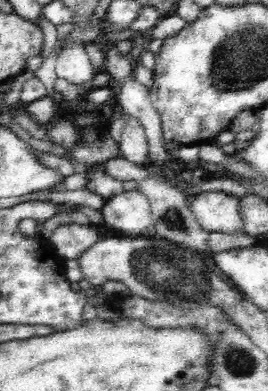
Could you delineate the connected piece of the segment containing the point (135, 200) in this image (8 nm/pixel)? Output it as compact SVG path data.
M137 188L116 194L100 210L104 224L125 237L146 236L147 227L153 224L149 199Z

